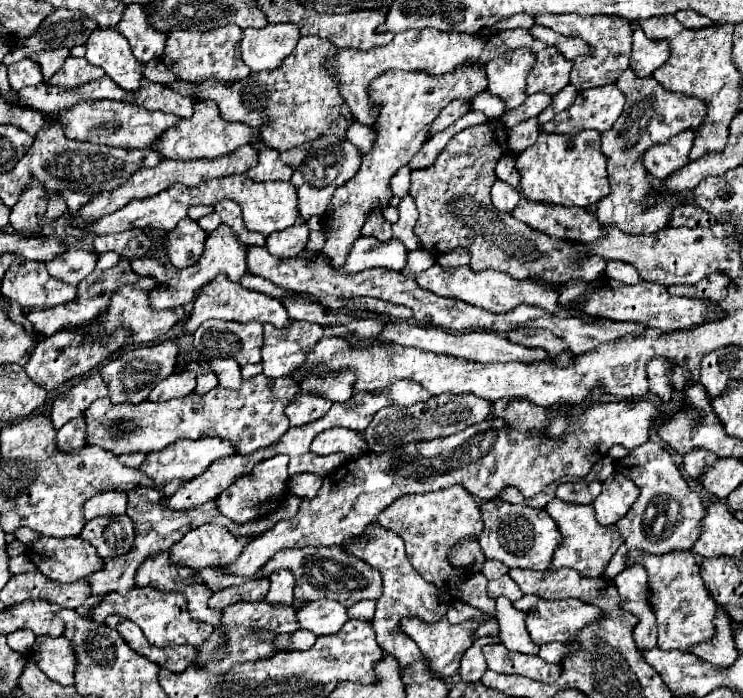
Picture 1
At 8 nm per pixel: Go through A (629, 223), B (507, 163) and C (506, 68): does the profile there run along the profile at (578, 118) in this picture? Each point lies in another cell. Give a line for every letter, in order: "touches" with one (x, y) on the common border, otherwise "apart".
A: touches (622, 109)
B: apart
C: apart

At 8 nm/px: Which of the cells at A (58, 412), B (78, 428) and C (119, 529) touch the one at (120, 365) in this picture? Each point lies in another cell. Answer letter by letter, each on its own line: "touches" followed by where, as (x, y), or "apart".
A: touches (105, 383)
B: apart
C: apart

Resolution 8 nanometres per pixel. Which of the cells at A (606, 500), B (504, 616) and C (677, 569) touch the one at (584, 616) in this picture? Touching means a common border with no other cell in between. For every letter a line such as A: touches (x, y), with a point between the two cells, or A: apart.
A: apart
B: touches (528, 631)
C: apart

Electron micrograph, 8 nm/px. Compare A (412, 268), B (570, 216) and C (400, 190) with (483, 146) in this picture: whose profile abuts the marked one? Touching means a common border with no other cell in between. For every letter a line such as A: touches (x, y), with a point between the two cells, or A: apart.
A: touches (429, 251)
B: touches (539, 230)
C: touches (410, 182)

